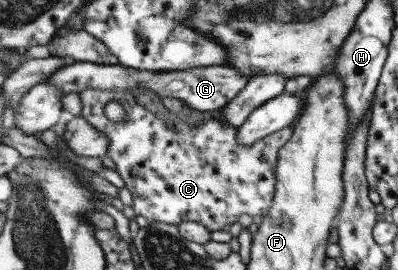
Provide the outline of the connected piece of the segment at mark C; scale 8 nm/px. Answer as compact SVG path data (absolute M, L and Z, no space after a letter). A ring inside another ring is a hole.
M89 88L83 90L80 96L83 102L82 116L95 129L103 131L111 141L108 157L116 164L114 171L120 175L133 195L132 208L137 216L145 218L149 223L181 225L184 222L197 221L211 231L228 231L229 225L235 223L241 215L259 215L263 218L270 212L277 180L278 152L291 137L291 126L269 133L253 144L239 144L235 140L236 127L221 120L218 112L197 125L195 119L189 123L173 113L171 120L159 118L161 115L142 106L129 90ZM111 101L124 107L126 115L122 120L111 121L105 115L105 107Z

